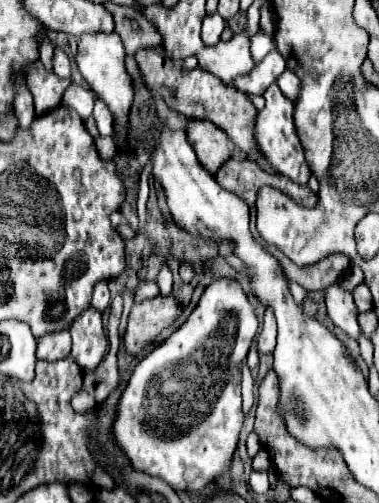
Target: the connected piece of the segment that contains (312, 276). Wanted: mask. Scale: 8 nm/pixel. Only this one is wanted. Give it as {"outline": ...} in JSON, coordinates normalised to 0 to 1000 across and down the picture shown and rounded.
{"outline":[[[897,505],[860,509],[860,513],[839,517],[834,525],[813,525],[813,529],[797,529],[797,533],[781,529],[776,521],[765,521],[755,509],[734,509],[734,517],[744,521],[755,549],[765,557],[786,561],[792,569],[802,569],[807,577],[855,577],[855,573],[865,573],[923,529],[918,513],[908,513]]]}

